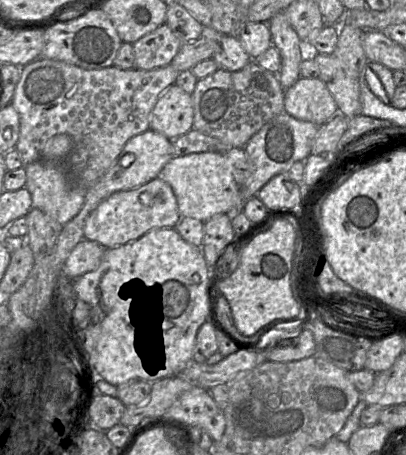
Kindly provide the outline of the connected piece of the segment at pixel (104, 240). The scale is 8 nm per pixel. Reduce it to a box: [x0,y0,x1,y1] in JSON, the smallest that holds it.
[84,177,181,248]

